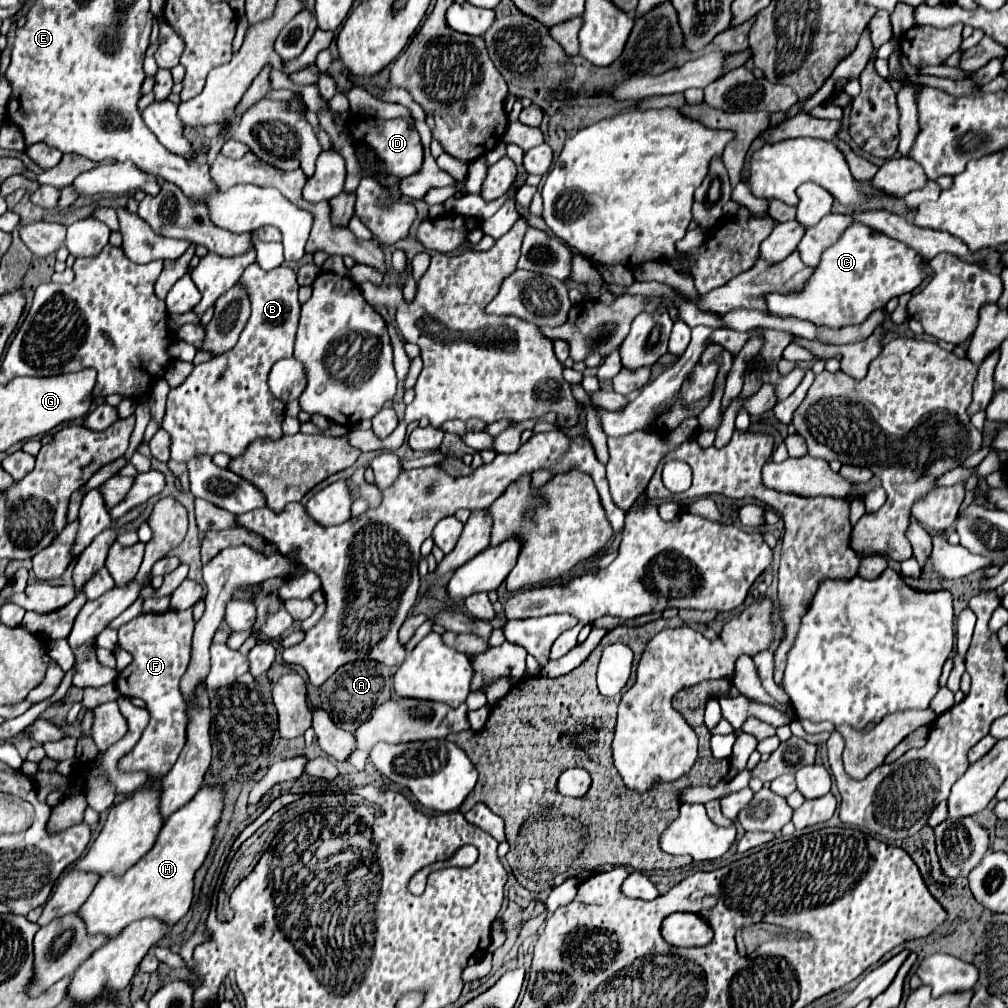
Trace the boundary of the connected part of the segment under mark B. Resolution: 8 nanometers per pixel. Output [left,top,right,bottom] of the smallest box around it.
[162,264,300,462]

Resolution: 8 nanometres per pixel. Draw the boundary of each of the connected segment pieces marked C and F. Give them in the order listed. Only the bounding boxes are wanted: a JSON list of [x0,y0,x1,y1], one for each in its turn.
[[766,222,934,330],[116,608,192,782]]

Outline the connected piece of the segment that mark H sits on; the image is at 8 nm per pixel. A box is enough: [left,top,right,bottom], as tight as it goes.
[78,784,226,938]

